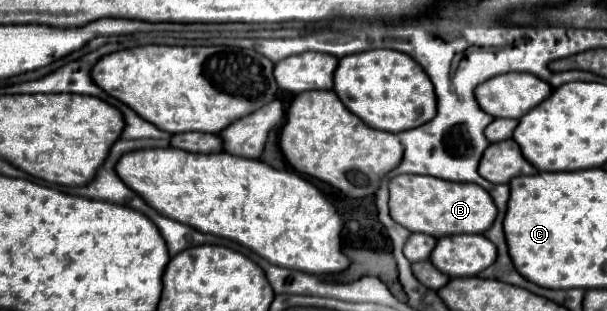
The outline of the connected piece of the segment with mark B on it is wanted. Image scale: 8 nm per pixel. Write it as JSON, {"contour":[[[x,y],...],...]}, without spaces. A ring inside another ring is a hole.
{"contour":[[[399,175],[389,181],[389,209],[391,219],[410,232],[433,235],[482,234],[493,225],[497,207],[491,195],[473,183],[453,183],[423,175]]]}

